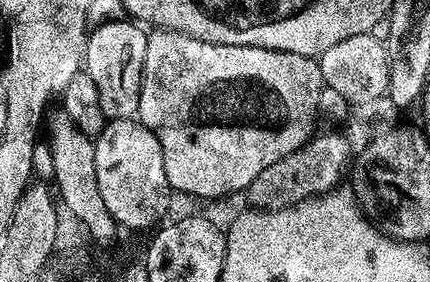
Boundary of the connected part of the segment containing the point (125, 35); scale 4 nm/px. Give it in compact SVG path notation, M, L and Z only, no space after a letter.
M126 20L107 21L97 27L95 25L88 35L85 72L97 87L101 111L108 121L130 121L139 112L147 33L142 24Z

